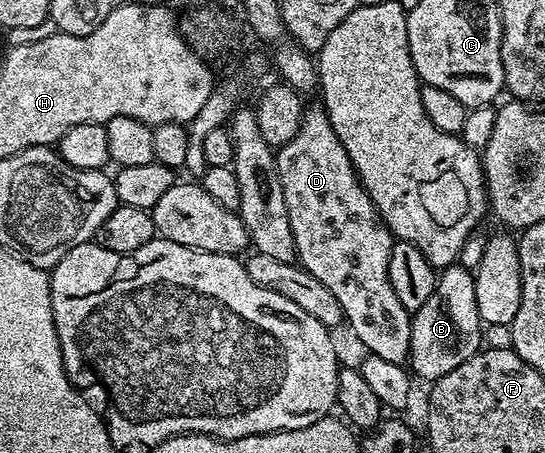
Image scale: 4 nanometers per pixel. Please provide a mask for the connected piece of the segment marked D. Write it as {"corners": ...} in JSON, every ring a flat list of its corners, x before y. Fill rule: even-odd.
{"corners":[[309,104,305,108,298,135,294,135,294,139,290,139,290,143,281,149,275,150,275,155,278,179,282,179,282,195,286,199,286,211,294,231,298,263,307,273,314,275,318,283,326,283,326,287,330,287,334,299,338,299,342,307,347,328,352,328,353,335,368,348,367,352,371,356,404,365,410,351,412,317,409,309,402,307,398,295,394,295,394,287,388,281,394,238,380,220,370,195,360,185,358,175,350,163,350,155,334,131,323,104]]}

